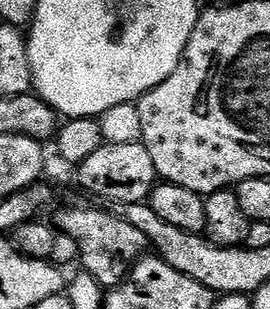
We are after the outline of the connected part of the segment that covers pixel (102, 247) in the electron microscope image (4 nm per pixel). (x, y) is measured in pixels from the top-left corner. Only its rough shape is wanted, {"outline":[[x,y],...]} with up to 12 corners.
{"outline":[[104,209],[55,210],[83,272],[105,290],[126,280],[146,235]]}

